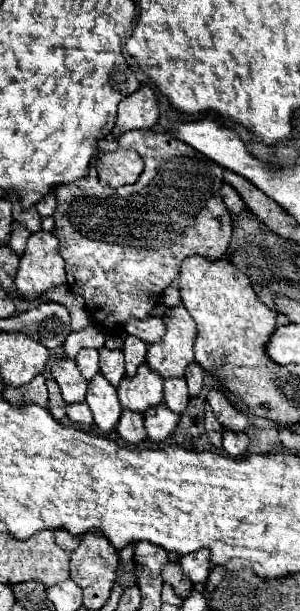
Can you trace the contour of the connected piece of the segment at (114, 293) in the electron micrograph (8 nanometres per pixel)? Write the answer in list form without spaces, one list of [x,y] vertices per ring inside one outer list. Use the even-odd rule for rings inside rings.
[[[127,131],[123,133],[121,137],[117,139],[103,139],[99,141],[99,147],[101,149],[119,149],[119,147],[125,147],[125,149],[135,149],[141,157],[143,157],[143,165],[145,169],[141,171],[141,177],[137,179],[137,183],[133,185],[123,185],[123,187],[107,187],[107,185],[101,185],[99,183],[99,177],[97,177],[97,167],[91,165],[87,169],[87,175],[81,179],[81,181],[75,181],[75,183],[69,183],[69,185],[59,185],[55,187],[55,197],[57,197],[57,209],[53,213],[53,219],[55,219],[55,229],[53,233],[59,237],[61,241],[61,257],[65,259],[65,269],[67,269],[67,285],[71,289],[71,293],[77,293],[85,299],[87,303],[87,311],[91,313],[91,323],[95,327],[99,327],[101,331],[105,333],[119,333],[123,331],[123,325],[129,321],[129,317],[135,317],[135,319],[149,319],[151,317],[151,309],[157,307],[161,303],[161,295],[165,291],[165,287],[169,287],[173,283],[173,279],[179,275],[179,269],[181,269],[181,263],[183,259],[191,257],[191,255],[203,255],[205,259],[209,261],[217,261],[223,257],[225,249],[229,247],[229,241],[231,241],[231,233],[233,233],[233,225],[231,225],[231,215],[221,199],[221,185],[223,185],[223,167],[217,165],[215,161],[207,159],[205,155],[201,155],[199,151],[195,151],[193,147],[177,141],[173,135],[169,133],[157,133],[157,131]]]

